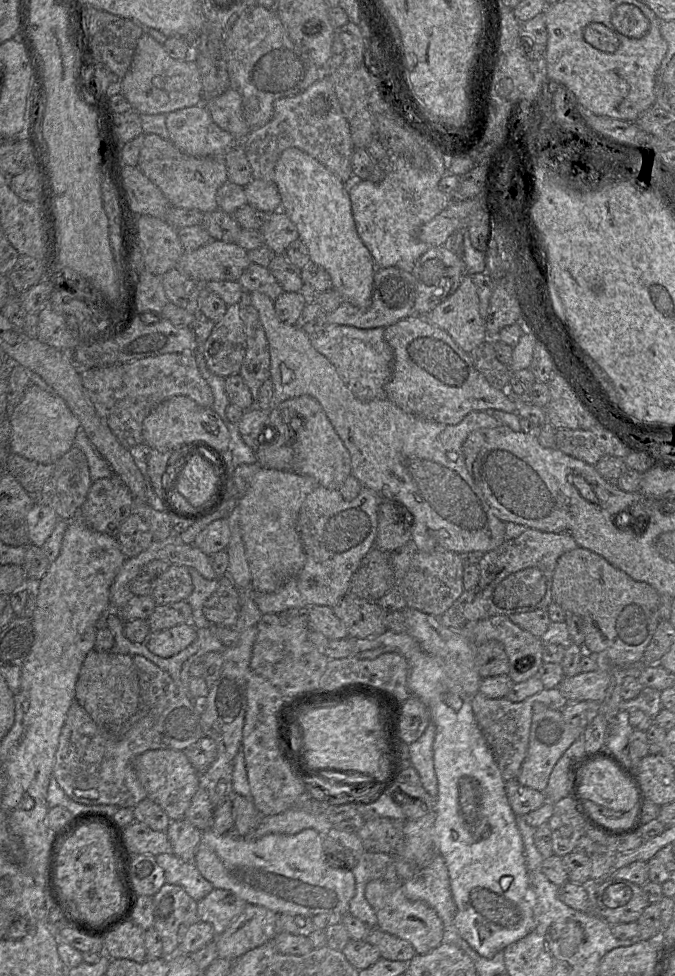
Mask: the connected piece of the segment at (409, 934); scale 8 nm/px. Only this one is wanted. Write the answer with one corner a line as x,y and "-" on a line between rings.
372,880
365,886
365,898
377,915
377,928
409,942
417,954
426,954
442,943
444,926
436,911
426,903
409,899
405,892
405,880

